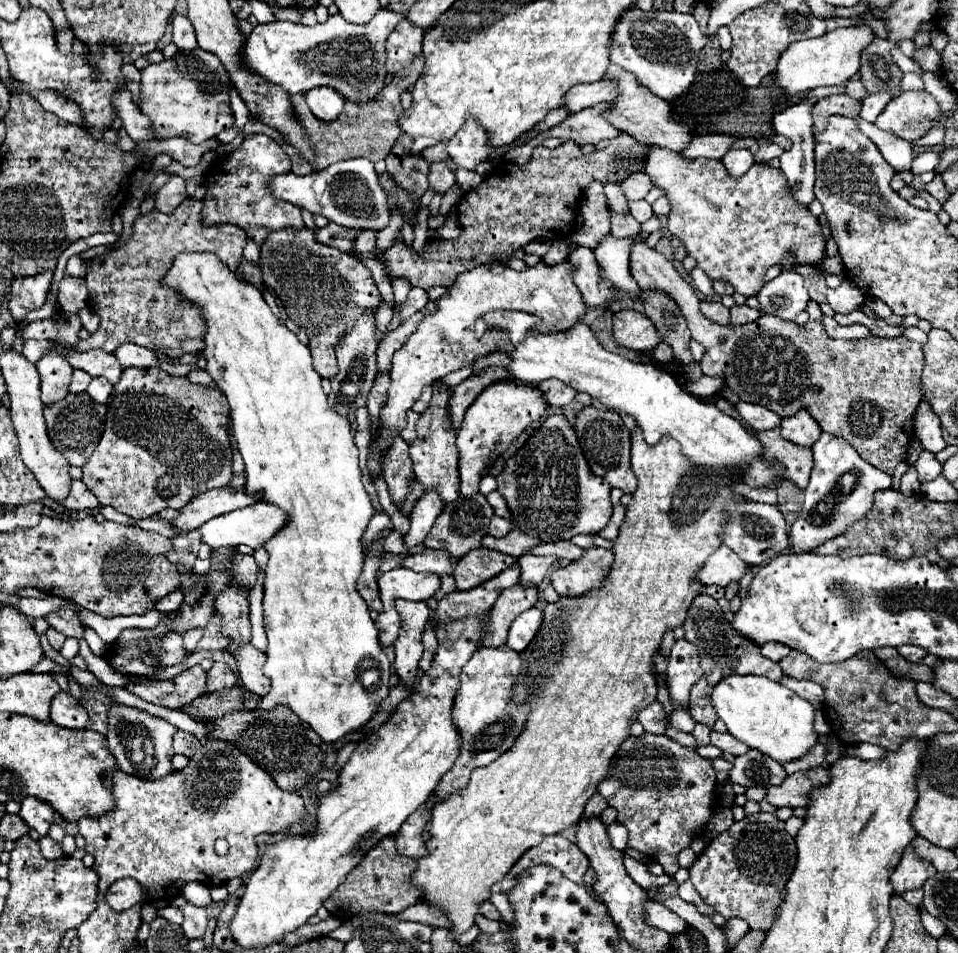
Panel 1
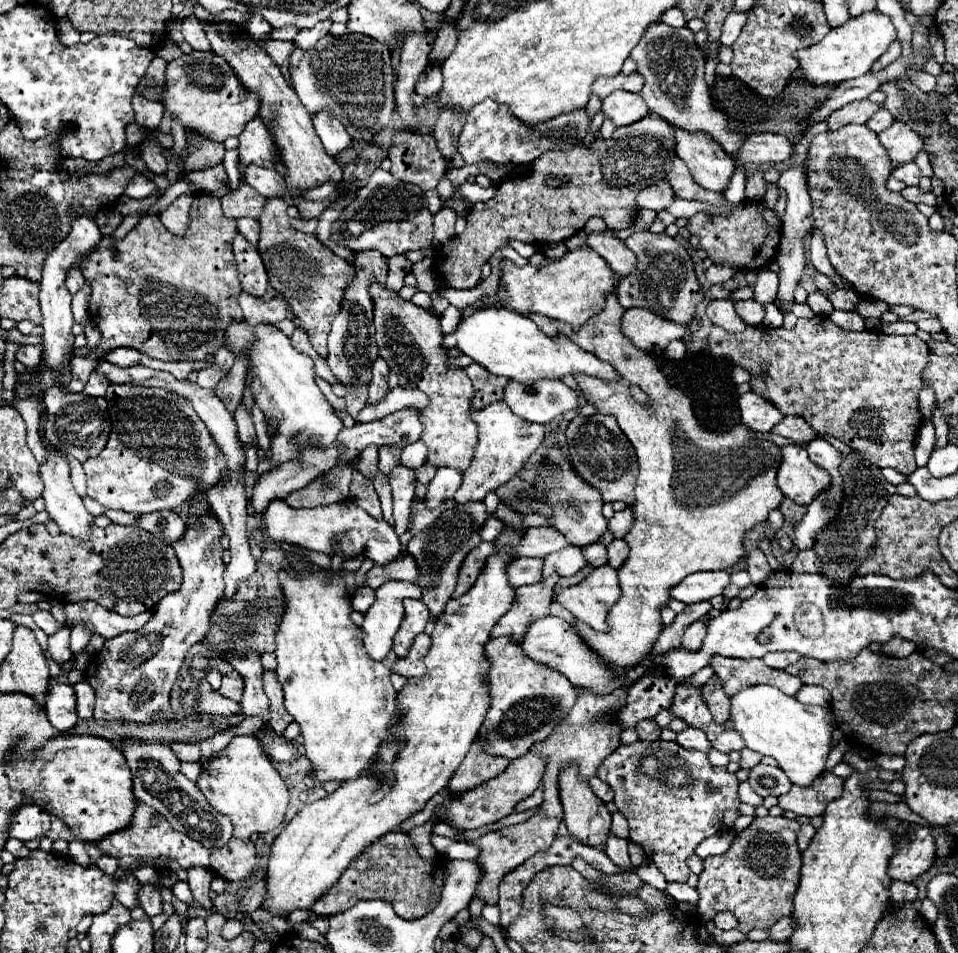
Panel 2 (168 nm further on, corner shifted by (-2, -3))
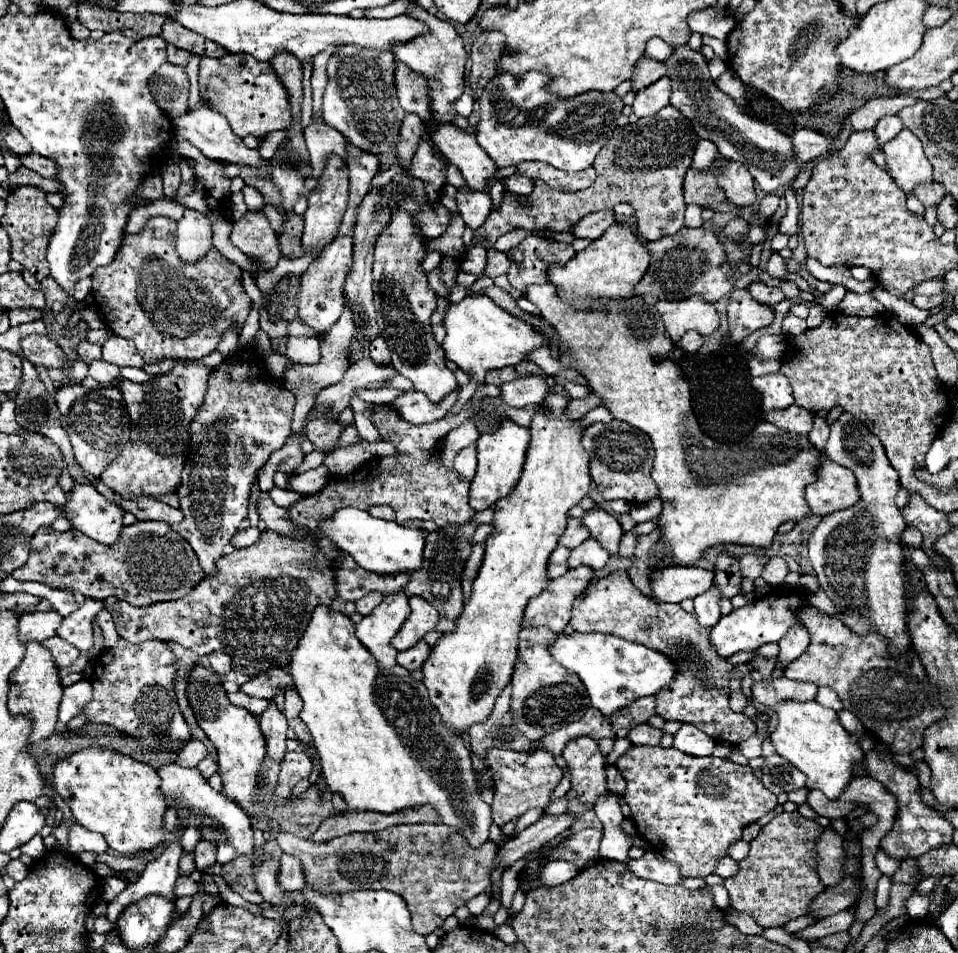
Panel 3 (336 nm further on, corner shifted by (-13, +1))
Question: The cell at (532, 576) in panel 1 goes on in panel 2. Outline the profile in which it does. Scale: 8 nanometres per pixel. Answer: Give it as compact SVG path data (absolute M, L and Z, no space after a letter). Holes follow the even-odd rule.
M565 547L557 553L551 553L545 557L545 565L543 565L543 577L549 577L553 573L559 573L561 577L567 575L575 575L577 571L581 571L587 565L585 555L579 547Z

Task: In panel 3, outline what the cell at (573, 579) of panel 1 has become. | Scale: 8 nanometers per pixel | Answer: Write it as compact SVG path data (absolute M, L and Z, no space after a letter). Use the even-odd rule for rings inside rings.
M614 571L586 587L582 597L572 605L572 627L582 633L608 633L616 635L672 657L680 663L682 671L676 681L666 685L656 697L656 713L666 721L676 719L680 723L692 723L708 733L718 743L738 745L740 741L756 733L756 725L744 713L734 713L728 707L728 681L732 665L726 659L716 657L708 647L708 633L698 625L694 613L686 613L676 603L658 603L642 595L630 581L626 571Z

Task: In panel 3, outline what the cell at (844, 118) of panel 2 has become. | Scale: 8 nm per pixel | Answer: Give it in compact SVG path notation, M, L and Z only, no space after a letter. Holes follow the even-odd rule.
M878 97L878 99L870 99L860 109L852 111L848 115L848 121L856 131L874 129L876 123L884 115L896 115L900 109L904 109L908 105L914 105L914 103L916 103L916 99L912 99L912 97Z

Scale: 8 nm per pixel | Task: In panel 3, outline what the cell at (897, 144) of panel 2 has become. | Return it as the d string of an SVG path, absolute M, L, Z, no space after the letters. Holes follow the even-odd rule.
M902 129L882 151L886 155L888 173L906 193L912 193L918 183L932 179L932 165L924 155L920 139L910 129Z

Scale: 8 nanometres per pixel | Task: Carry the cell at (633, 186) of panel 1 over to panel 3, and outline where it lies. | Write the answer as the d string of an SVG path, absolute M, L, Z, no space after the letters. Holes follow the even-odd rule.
M712 167L708 173L696 173L690 169L684 177L684 201L700 207L712 207L724 199L724 191L716 185L712 177Z

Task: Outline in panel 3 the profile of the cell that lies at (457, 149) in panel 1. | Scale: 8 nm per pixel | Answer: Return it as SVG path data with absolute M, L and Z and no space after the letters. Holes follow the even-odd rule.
M524 73L520 79L496 75L484 89L480 103L480 123L476 127L478 145L492 157L496 167L510 167L520 161L544 161L562 171L582 171L592 165L604 141L612 137L616 119L622 115L622 99L612 93L582 93L572 101L560 101L544 93L546 73Z

